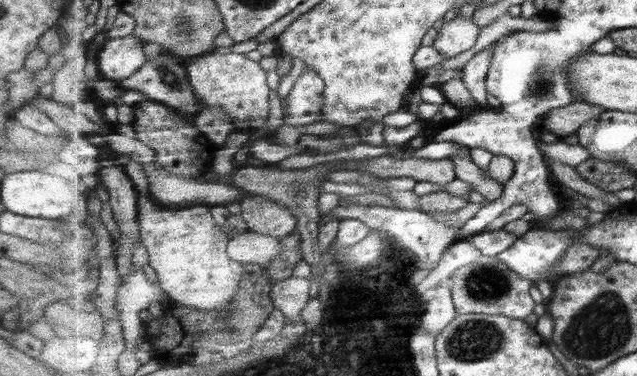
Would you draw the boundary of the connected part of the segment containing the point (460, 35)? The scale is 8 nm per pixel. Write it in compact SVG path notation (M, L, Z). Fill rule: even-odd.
M474 16L469 19L458 18L445 23L435 40L435 47L445 58L454 59L465 51L473 49L479 41L481 28L477 26Z

